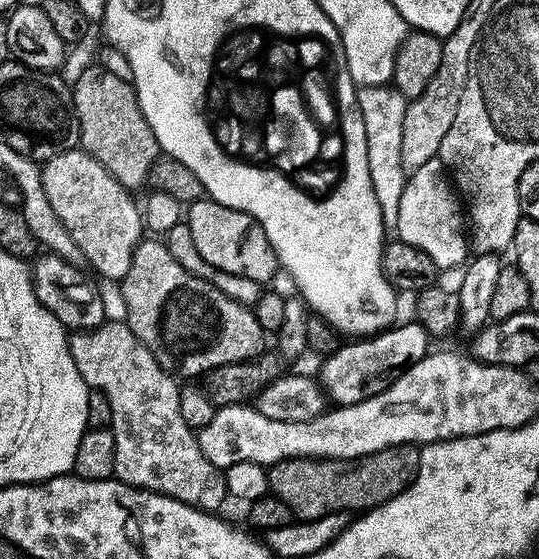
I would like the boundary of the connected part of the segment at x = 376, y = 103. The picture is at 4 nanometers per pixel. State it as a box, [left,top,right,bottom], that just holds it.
[357,86,408,230]

